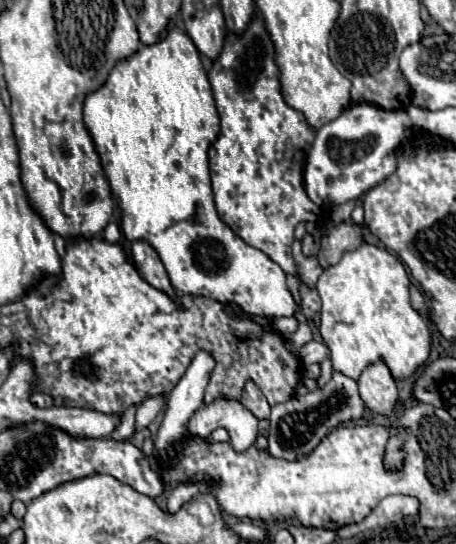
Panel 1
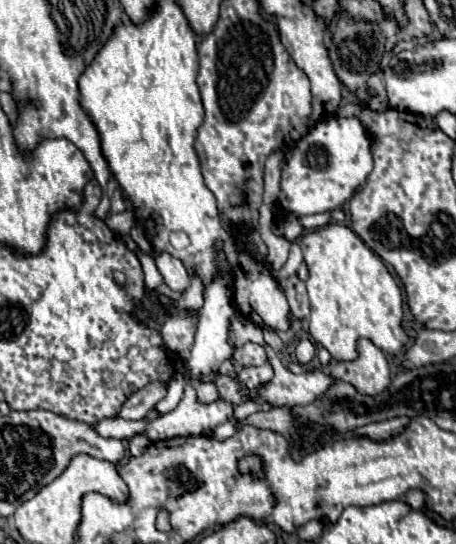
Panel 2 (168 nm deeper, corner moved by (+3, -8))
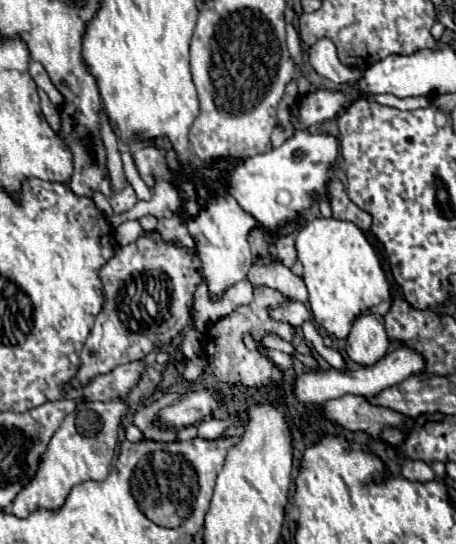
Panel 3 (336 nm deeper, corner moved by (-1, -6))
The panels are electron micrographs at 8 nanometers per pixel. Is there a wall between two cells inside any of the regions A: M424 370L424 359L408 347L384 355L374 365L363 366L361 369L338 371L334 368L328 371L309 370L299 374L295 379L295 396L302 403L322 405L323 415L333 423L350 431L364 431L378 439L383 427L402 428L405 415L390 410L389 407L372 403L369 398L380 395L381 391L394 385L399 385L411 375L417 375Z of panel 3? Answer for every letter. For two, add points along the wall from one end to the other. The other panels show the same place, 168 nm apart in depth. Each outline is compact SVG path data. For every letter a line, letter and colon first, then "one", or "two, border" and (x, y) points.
A: two, border (368, 398), (362, 394), (347, 393), (337, 398), (326, 400), (321, 404)

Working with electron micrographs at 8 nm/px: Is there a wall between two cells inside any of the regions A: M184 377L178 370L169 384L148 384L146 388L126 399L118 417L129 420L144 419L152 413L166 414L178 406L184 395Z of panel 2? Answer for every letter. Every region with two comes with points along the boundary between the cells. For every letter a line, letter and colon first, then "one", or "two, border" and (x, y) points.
A: two, border (167, 384), (166, 392), (153, 407), (153, 412)

